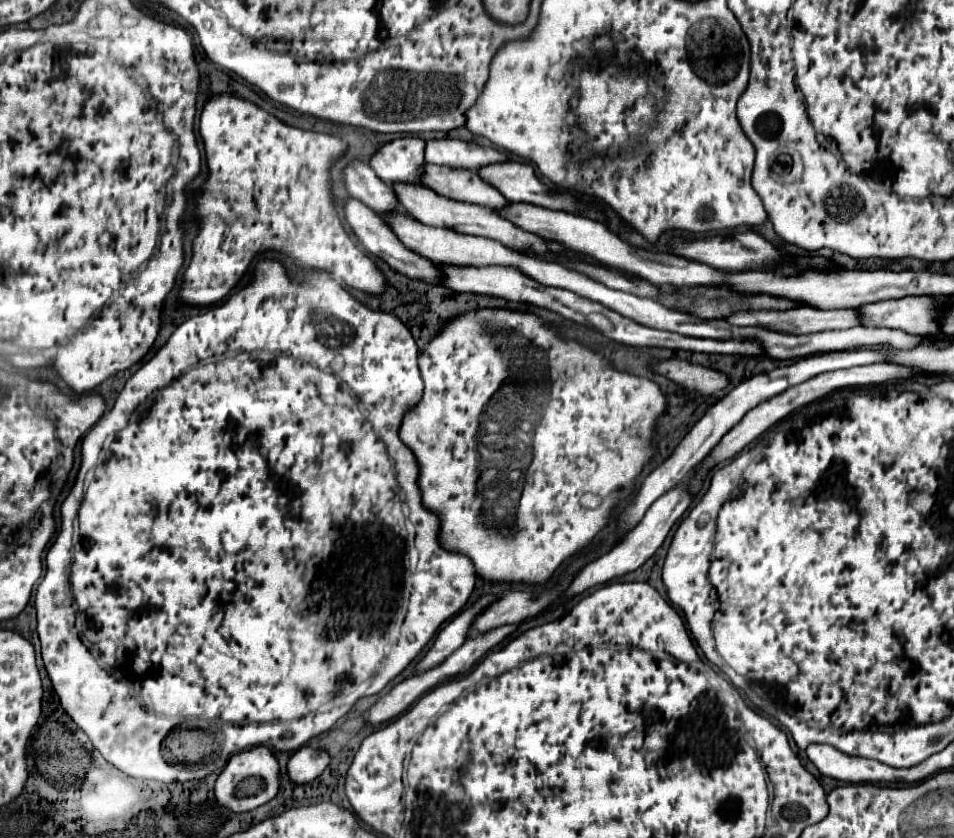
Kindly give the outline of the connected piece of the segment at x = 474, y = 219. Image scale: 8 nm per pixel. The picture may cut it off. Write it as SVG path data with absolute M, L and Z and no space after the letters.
M395 182L393 184L393 190L395 190L395 196L401 204L401 208L405 212L409 212L415 220L427 224L427 226L439 226L439 228L451 228L455 232L461 232L461 234L473 234L473 236L485 236L485 238L491 238L491 240L497 240L497 242L503 242L507 248L531 248L535 250L537 254L543 254L547 250L551 252L557 252L557 254L569 254L569 256L581 256L577 252L571 252L567 250L565 246L559 246L557 242L549 242L549 240L543 240L535 234L529 234L529 232L523 232L519 230L517 226L513 226L511 222L503 220L501 216L497 216L491 208L487 210L485 206L479 206L479 204L465 204L465 202L459 202L459 200L451 200L447 196L439 196L435 190L427 188L427 186L421 186L421 184L405 184L405 182Z

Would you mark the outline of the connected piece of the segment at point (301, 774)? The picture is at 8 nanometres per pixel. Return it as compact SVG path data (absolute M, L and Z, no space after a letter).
M303 746L299 748L287 762L287 776L293 784L309 784L313 782L317 776L321 776L321 772L327 768L329 764L329 756L321 750L315 750L311 746Z

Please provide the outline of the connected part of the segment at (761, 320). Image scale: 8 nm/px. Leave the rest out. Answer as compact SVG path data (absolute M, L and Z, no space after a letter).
M797 306L791 310L741 310L725 318L733 326L765 326L785 334L813 334L859 326L855 310L821 310Z

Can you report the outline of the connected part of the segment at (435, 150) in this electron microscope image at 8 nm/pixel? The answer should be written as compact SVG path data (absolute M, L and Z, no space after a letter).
M441 138L441 140L425 142L425 160L429 164L439 164L439 166L477 170L479 166L485 166L491 162L503 162L507 160L507 156L495 148L481 146L475 142Z

